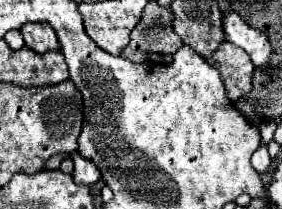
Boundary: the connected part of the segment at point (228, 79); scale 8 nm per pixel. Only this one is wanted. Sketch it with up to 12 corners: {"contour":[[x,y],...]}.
{"contour":[[221,42],[207,58],[221,72],[227,98],[251,92],[253,64],[245,50]]}

